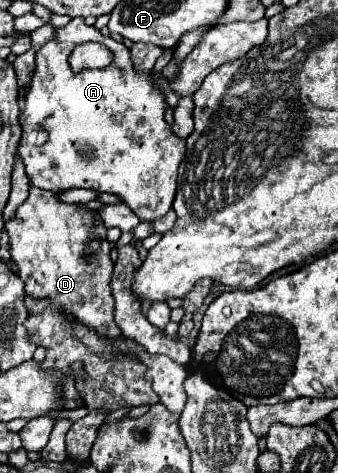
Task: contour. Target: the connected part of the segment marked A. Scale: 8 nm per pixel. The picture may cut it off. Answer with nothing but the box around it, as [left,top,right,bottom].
[19,18,185,220]

